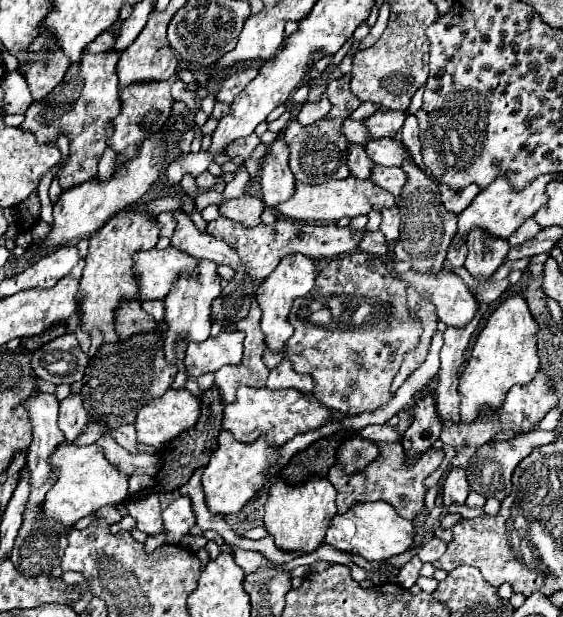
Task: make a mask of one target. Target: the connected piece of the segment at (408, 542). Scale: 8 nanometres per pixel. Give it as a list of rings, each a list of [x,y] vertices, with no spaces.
[[[375,501],[375,503],[357,503],[345,515],[335,515],[331,527],[327,529],[325,541],[339,551],[359,553],[367,561],[385,561],[413,549],[415,533],[417,531],[409,519],[399,517],[389,503]]]

